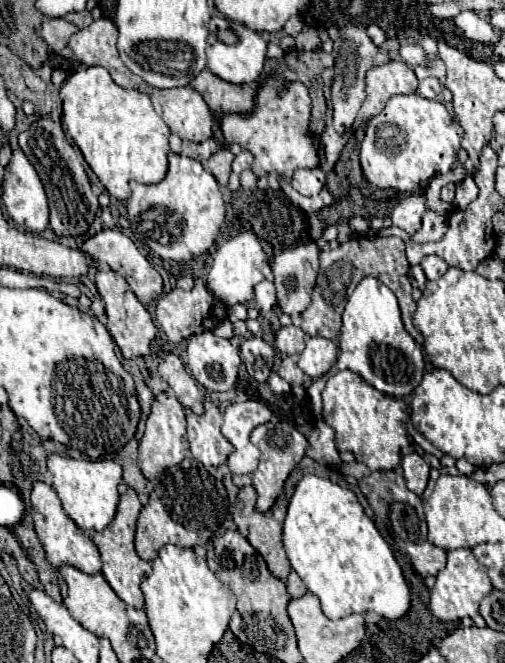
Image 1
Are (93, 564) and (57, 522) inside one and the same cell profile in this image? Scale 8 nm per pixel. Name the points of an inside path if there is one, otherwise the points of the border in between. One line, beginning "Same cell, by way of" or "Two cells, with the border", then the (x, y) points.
Same cell, by way of (93, 562)

